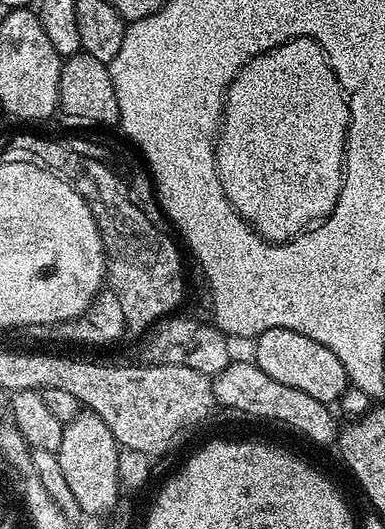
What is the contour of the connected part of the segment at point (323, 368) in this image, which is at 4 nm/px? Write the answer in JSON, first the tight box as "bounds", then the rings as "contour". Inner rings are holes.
{"bounds":[252,330,350,406],"contour":[[[263,330],[253,341],[252,363],[263,370],[263,374],[275,378],[275,382],[283,382],[283,386],[291,386],[295,390],[303,390],[303,394],[311,394],[319,402],[330,406],[340,401],[346,388],[350,387],[349,376],[343,370],[343,362],[322,346],[303,334],[295,334],[295,330]]]}

